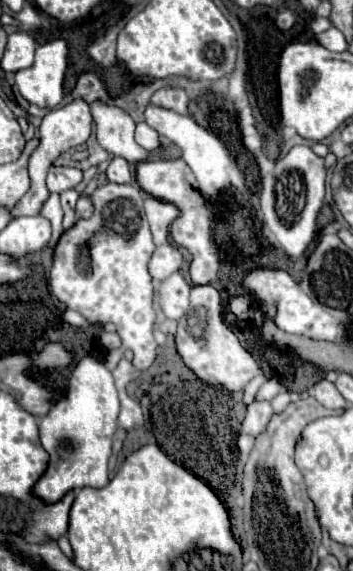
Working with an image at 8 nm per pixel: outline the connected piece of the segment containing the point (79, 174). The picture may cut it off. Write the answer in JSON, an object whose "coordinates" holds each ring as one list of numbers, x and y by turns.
{"coordinates":[[51,167,47,177,47,189,51,193,61,193,67,189,75,189,83,179,83,171,75,167]]}

